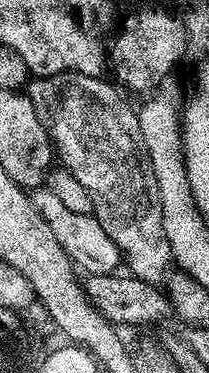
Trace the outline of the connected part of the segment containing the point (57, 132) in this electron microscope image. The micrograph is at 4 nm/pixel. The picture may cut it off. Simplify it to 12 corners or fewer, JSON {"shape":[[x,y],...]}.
{"shape":[[102,76],[31,79],[61,167],[129,275],[174,255],[137,111]]}

